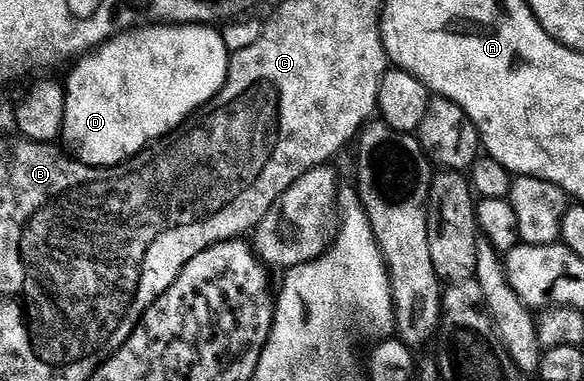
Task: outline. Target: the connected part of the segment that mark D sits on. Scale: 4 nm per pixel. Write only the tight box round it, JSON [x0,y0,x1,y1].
[63,23,231,169]

